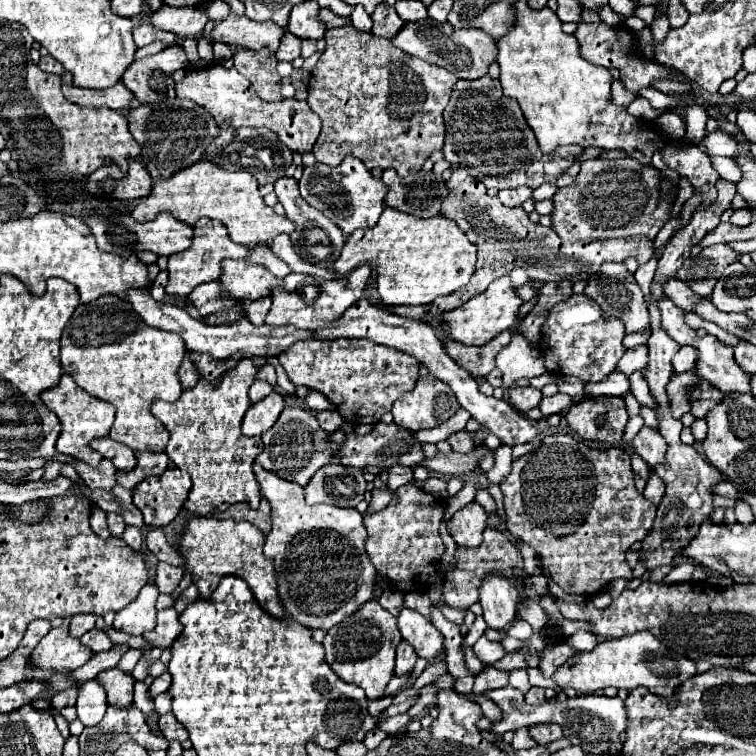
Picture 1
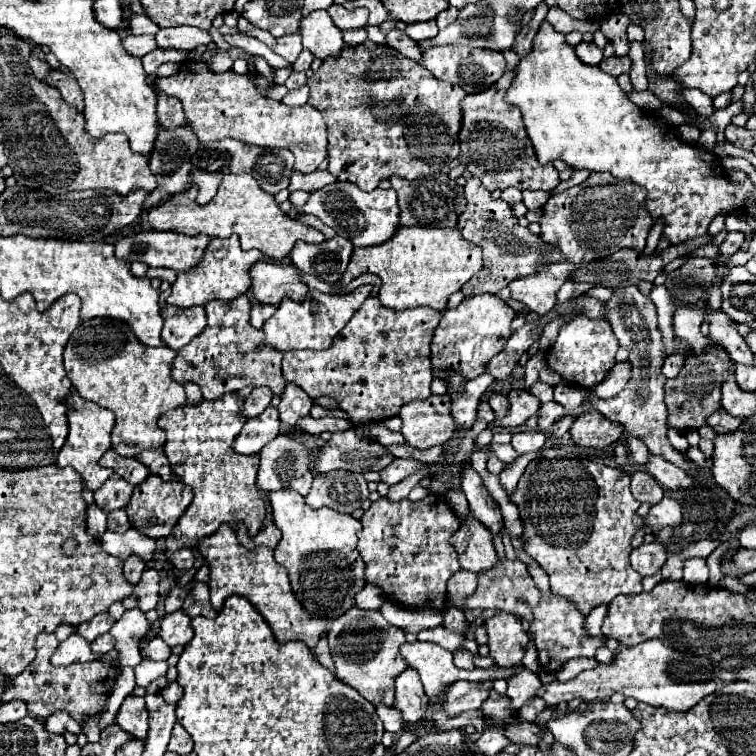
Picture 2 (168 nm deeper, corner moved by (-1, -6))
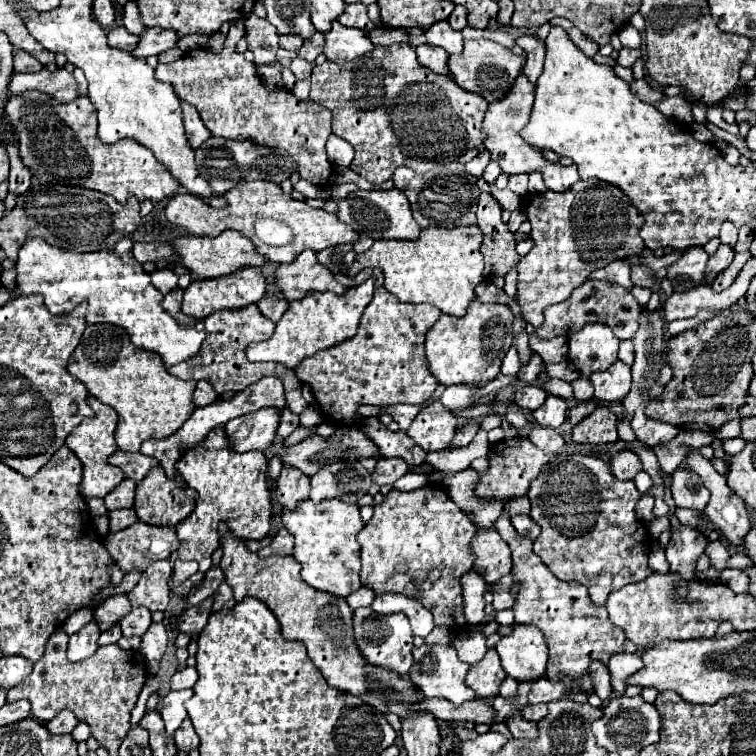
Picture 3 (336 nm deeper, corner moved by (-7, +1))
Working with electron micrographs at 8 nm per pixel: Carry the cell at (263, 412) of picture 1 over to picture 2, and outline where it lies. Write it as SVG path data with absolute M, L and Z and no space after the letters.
M267 407L261 415L247 419L237 439L233 441L233 451L239 455L257 455L269 441L273 441L281 431L279 413L275 407Z

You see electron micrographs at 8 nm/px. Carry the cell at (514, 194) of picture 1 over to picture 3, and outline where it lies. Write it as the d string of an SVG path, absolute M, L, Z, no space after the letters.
M527 174L509 176L509 188L511 188L515 194L525 196L525 194L527 194Z

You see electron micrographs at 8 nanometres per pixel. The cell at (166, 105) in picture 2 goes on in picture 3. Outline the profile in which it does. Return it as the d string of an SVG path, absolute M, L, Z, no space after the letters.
M181 102L181 110L183 110L183 124L185 124L185 136L191 144L193 150L197 150L209 136L211 132L205 128L205 124L201 122L199 118L199 112L187 104L187 102Z

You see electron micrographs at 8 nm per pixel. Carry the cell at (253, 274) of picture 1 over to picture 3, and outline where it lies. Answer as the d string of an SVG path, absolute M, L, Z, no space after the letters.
M303 250L291 264L279 264L275 270L275 284L289 302L303 298L305 292L343 292L347 290L333 280L333 274L321 266L313 250Z

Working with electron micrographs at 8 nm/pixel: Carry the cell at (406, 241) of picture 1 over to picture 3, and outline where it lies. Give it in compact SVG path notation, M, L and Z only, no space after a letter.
M477 226L425 228L419 240L377 240L367 252L357 254L349 278L363 268L377 266L385 274L385 288L401 302L433 304L443 314L465 316L467 304L475 300L475 286L483 280L481 242L483 232Z

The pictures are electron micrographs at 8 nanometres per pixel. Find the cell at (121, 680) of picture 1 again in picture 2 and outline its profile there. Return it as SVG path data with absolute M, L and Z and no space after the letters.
M129 695L129 699L125 699L125 703L121 705L121 711L117 713L115 721L129 735L133 735L139 741L145 741L147 729L149 729L147 717L149 717L149 713L147 713L147 707L145 707L145 699Z

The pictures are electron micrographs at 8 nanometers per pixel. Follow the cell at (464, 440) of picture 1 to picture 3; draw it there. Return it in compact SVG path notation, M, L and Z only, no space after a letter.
M507 510L501 512L499 520L495 520L495 530L509 544L513 556L513 574L515 582L519 582L519 596L513 604L515 622L517 624L533 624L545 634L545 642L549 648L547 660L547 678L563 680L567 692L571 690L571 680L575 678L583 692L593 692L593 684L585 678L591 660L601 660L607 664L609 656L615 652L623 652L625 632L611 624L605 606L595 606L589 600L587 588L579 582L563 582L555 578L545 564L535 556L533 542L525 536L519 536L511 526Z

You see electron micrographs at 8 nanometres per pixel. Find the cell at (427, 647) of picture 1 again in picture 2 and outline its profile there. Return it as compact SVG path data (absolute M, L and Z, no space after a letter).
M405 643L401 647L401 657L407 661L411 669L415 669L421 677L421 683L425 687L425 693L429 699L437 701L441 693L455 681L481 681L481 679L505 679L505 671L497 671L497 667L491 669L473 669L473 671L461 671L453 665L451 651L435 645L435 643Z

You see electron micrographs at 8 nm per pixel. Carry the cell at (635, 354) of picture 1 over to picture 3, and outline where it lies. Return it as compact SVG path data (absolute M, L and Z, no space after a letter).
M617 360L607 372L595 372L589 380L595 386L595 398L617 402L627 396L631 388L631 368L625 362Z

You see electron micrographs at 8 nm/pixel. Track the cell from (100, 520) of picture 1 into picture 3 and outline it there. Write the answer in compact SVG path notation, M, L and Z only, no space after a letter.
M135 522L125 530L109 532L105 536L105 548L123 572L145 570L151 562L169 558L169 554L179 548L175 542L175 528L151 526L145 522Z

